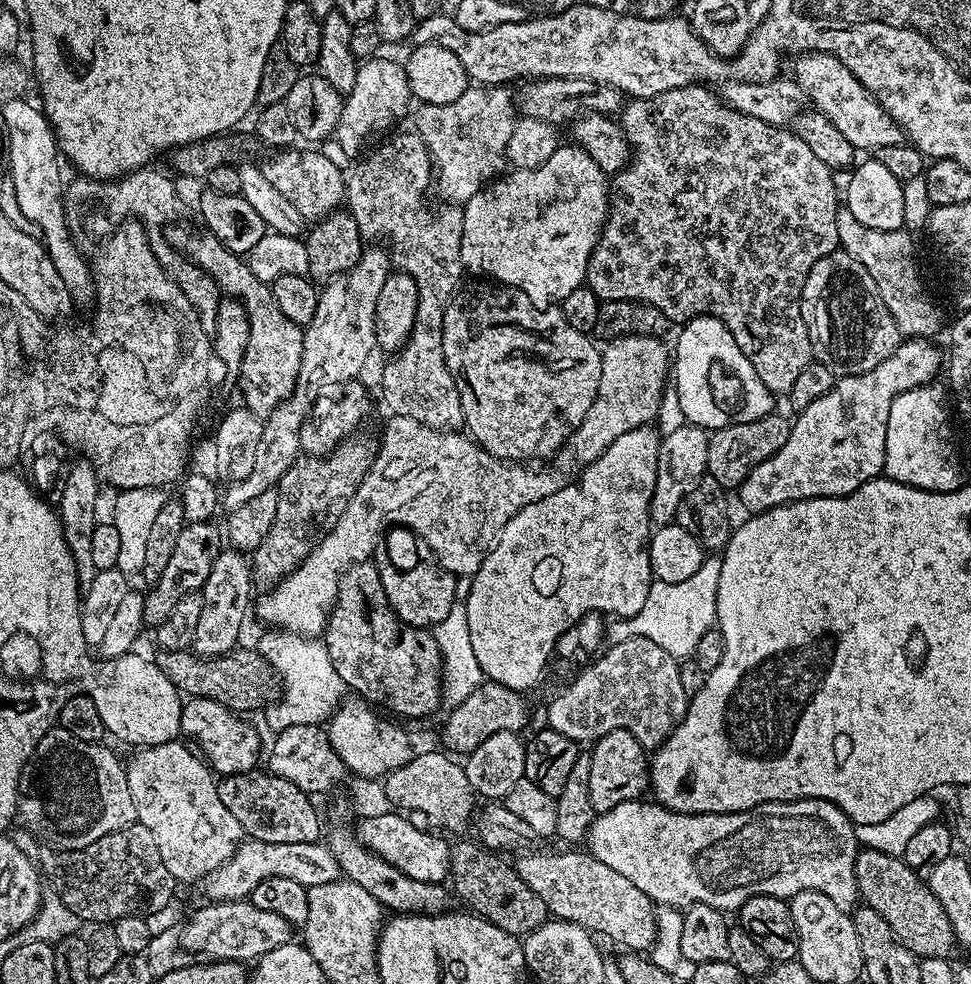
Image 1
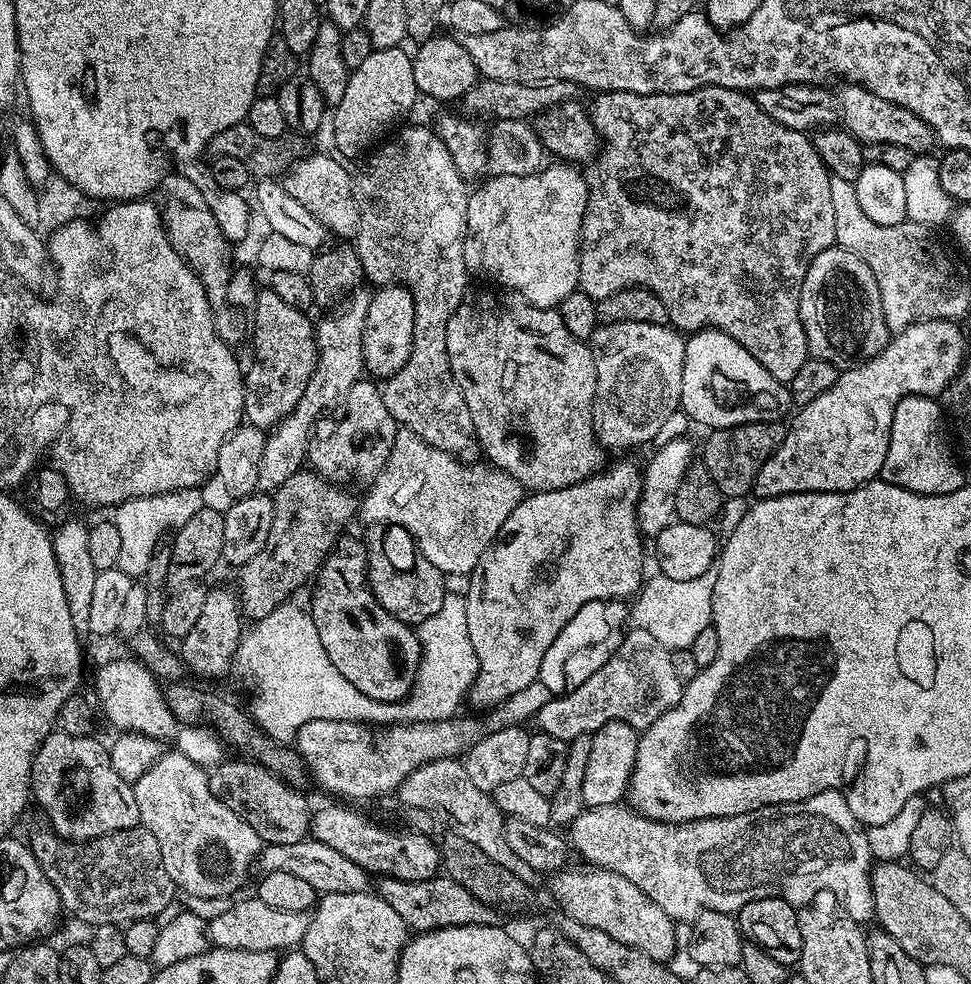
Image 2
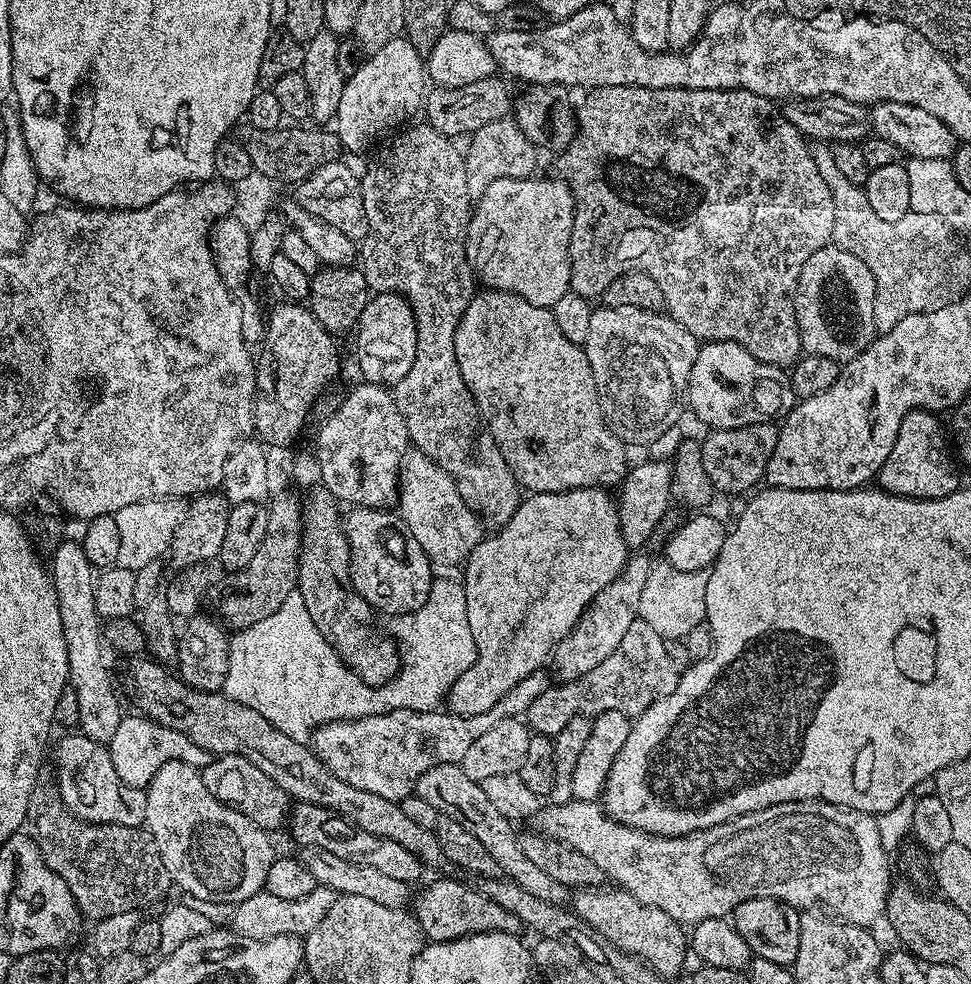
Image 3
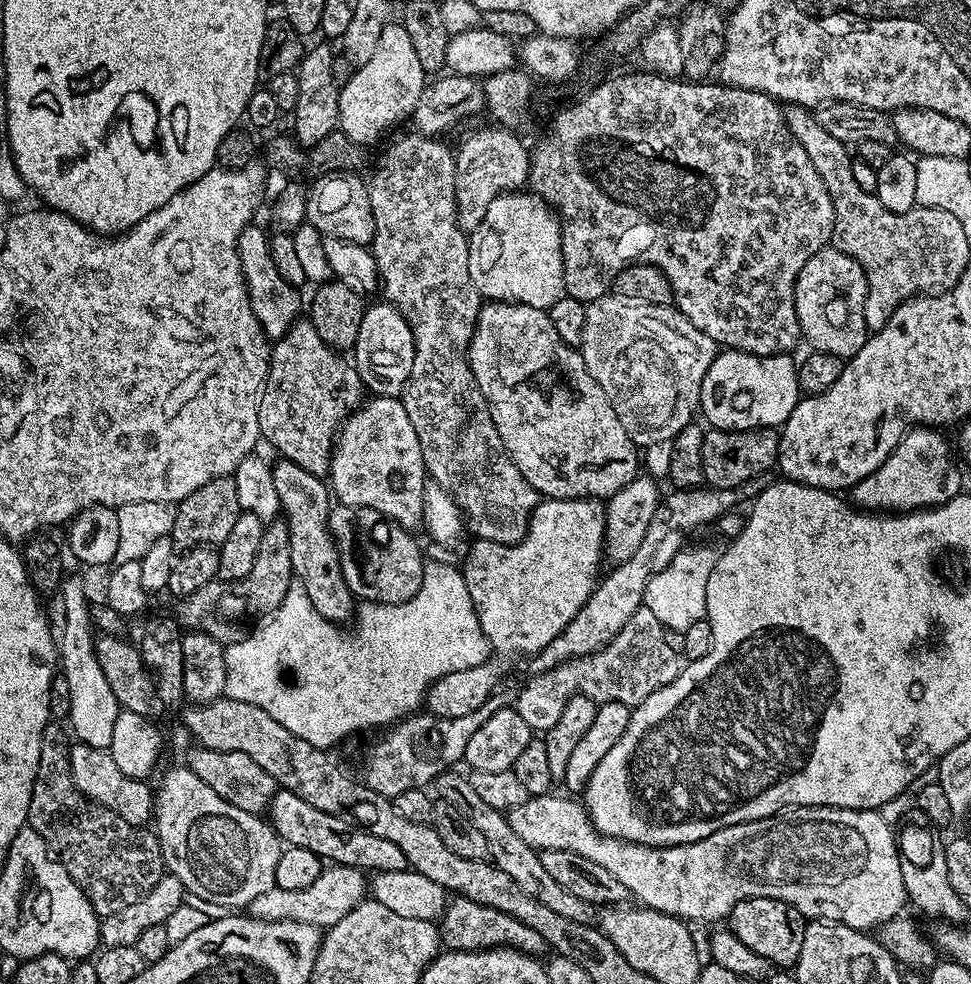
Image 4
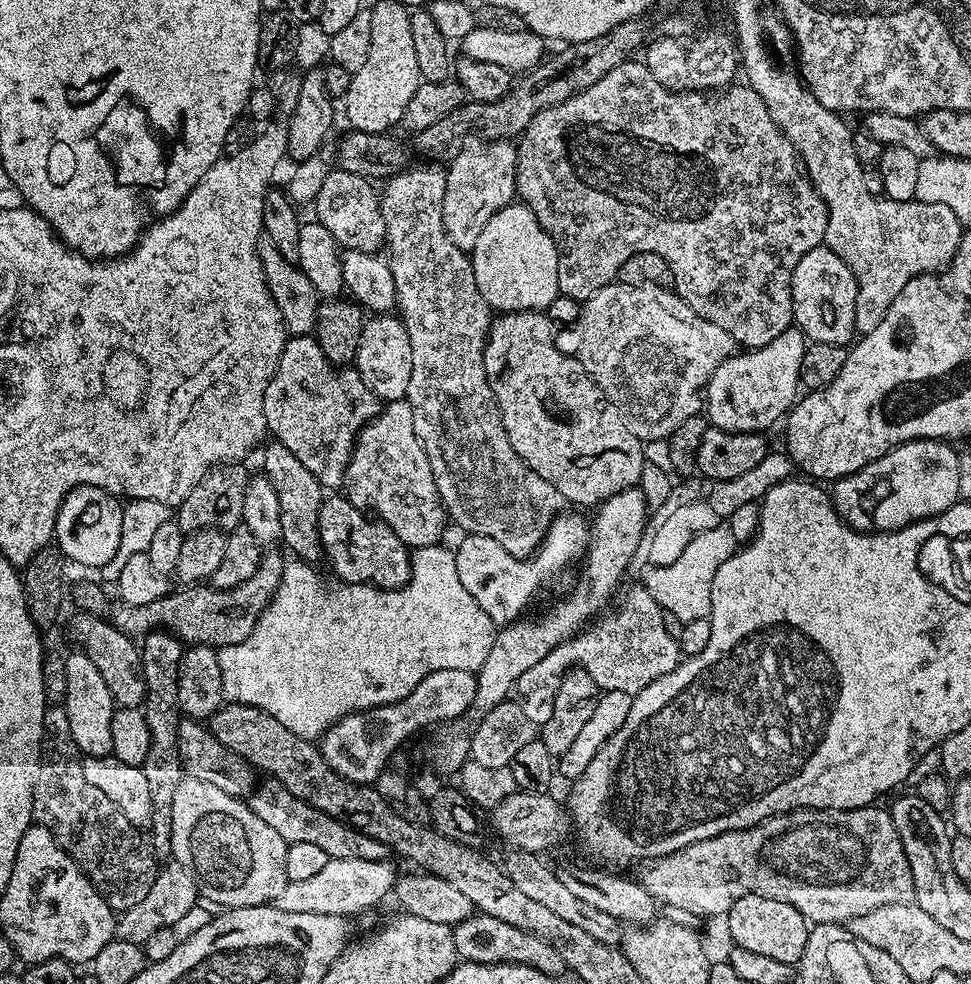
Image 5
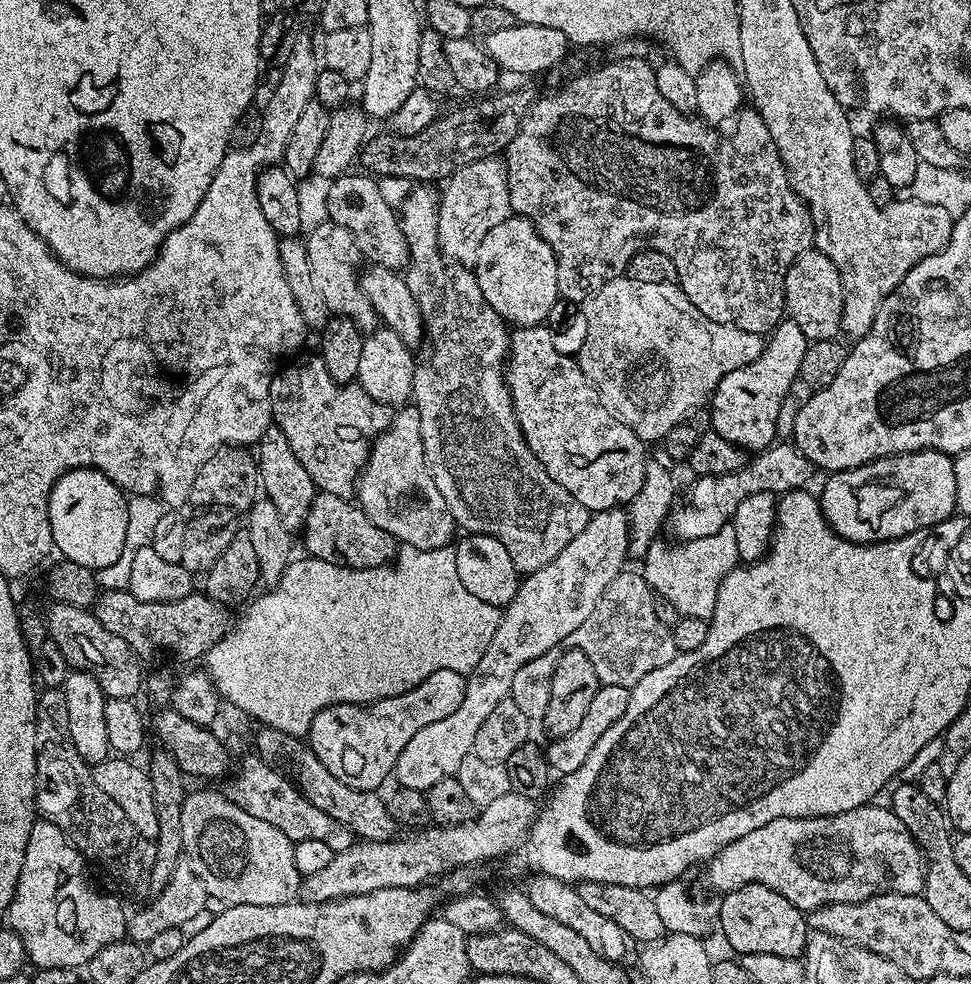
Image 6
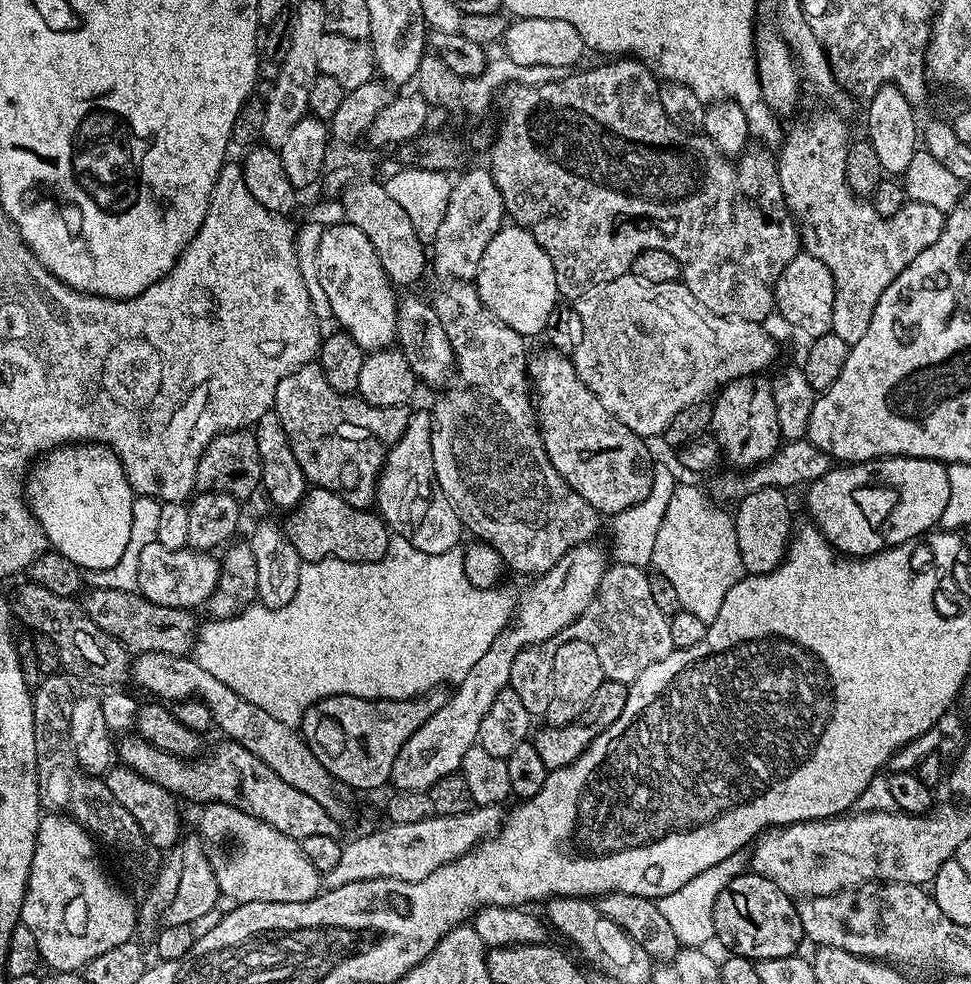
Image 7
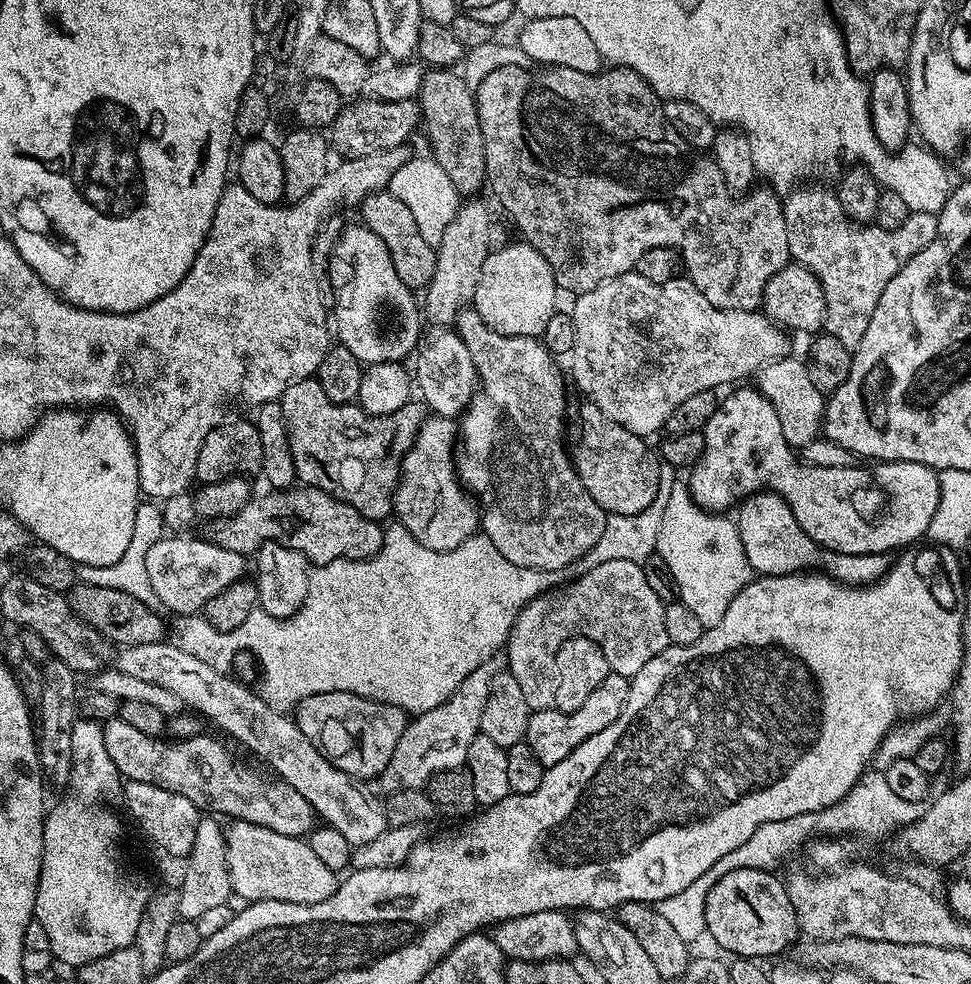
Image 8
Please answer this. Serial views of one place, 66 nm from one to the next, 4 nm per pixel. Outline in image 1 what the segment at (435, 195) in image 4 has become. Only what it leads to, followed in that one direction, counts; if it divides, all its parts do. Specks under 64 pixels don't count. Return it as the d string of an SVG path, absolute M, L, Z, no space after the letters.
M409 130L401 136L395 136L373 147L359 161L361 164L358 166L356 164L351 169L352 176L350 172L346 180L346 208L351 212L354 222L358 222L361 237L368 242L383 242L390 253L391 263L399 271L410 274L410 278L414 278L418 286L418 314L414 314L412 336L406 341L404 347L389 359L392 361L385 366L384 373L380 376L380 392L388 403L389 413L397 416L412 416L418 422L431 428L444 428L455 425L452 423L455 420L457 423L462 416L458 386L452 371L446 366L446 358L442 350L442 334L444 333L444 312L457 295L456 287L460 284L460 275L465 275L466 272L460 257L464 210L460 206L444 206L448 208L428 212L427 206L424 205L424 195L428 192L428 183L431 180L433 183L434 180L432 153L415 131Z

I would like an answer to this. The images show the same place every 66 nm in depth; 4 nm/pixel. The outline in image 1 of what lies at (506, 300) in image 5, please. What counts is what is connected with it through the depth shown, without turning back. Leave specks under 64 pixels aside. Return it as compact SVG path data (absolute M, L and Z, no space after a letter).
M557 146L554 154L550 154L550 158L546 158L546 162L542 162L542 166L537 168L518 168L501 175L487 186L481 188L478 194L471 196L463 205L464 225L462 226L462 254L460 257L465 269L471 273L481 268L486 275L493 276L496 279L493 281L497 285L522 290L522 294L526 294L526 298L530 298L530 302L534 302L534 306L539 308L558 306L566 298L566 294L571 294L572 291L578 290L585 283L592 251L596 248L596 243L600 241L600 230L608 220L610 211L609 177L598 166L598 162L594 162L594 158L590 158L590 154L586 154L586 150L582 150L578 146L571 147Z

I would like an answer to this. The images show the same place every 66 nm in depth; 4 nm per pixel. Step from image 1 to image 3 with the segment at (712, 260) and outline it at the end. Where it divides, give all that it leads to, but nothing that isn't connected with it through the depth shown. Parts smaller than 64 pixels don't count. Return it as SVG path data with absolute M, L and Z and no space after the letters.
M606 86L605 88L593 88L585 96L588 97L585 98L584 105L579 105L576 114L576 138L566 151L559 153L557 160L560 161L556 164L557 170L560 171L557 172L559 179L567 184L573 198L576 200L576 217L572 227L570 254L568 255L568 261L570 262L569 289L582 294L587 300L595 301L597 298L603 297L606 286L610 286L610 282L614 282L614 278L618 278L622 274L627 272L650 274L650 278L654 278L654 282L658 282L658 286L662 286L662 298L664 299L667 315L671 316L673 320L677 320L686 330L690 330L690 334L694 334L697 341L725 340L726 342L734 342L738 346L742 346L750 354L754 354L754 358L758 358L767 364L777 366L795 364L802 355L800 331L796 321L796 287L798 286L798 278L802 274L802 266L806 266L806 258L810 258L810 254L814 254L814 250L822 250L829 247L832 231L834 230L834 198L830 194L830 186L826 186L826 178L822 178L822 174L818 174L818 166L814 162L812 149L806 137L785 118L783 111L773 101L769 100L767 96L759 96L741 88L735 90L722 88L667 88L666 90L654 90L653 88L639 88L638 86Z

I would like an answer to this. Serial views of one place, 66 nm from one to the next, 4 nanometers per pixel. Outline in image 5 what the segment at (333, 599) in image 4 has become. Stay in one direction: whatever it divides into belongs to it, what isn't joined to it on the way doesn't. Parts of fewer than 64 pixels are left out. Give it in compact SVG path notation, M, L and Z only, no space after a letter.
M279 442L272 445L264 452L264 468L262 474L274 486L274 494L278 494L278 506L282 510L282 544L292 551L293 557L309 562L321 559L322 549L320 547L320 511L326 499L325 489L320 487L318 478L286 450L286 446Z

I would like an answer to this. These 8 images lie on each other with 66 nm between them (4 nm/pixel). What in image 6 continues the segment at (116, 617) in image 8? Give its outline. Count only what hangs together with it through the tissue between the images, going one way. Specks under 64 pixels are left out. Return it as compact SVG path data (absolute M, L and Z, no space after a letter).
M109 588L99 593L90 611L110 634L118 634L141 658L147 658L151 652L169 652L180 660L199 661L234 623L234 616L228 613L231 612L229 605L214 602L200 590L170 602L142 602L123 588Z

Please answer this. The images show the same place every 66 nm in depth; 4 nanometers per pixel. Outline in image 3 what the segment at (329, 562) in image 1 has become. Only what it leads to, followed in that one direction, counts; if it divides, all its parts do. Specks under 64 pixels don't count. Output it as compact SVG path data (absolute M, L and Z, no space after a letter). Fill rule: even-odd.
M596 306L590 314L590 330L582 347L592 367L594 382L606 393L607 419L629 445L647 446L663 431L681 423L680 415L686 412L688 379L701 345L696 336L690 334L690 330L683 328L677 320L664 312L638 310L634 306ZM412 450L405 456L400 466L399 504L398 516L403 527L416 537L428 559L437 565L463 565L474 546L485 539L485 525L458 494L456 481L426 454Z

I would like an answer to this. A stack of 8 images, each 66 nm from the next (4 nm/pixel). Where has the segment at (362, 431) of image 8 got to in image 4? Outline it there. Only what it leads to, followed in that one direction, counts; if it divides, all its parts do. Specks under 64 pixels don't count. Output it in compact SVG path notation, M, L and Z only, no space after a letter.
M300 318L280 340L271 345L268 357L268 377L264 383L264 393L260 396L258 406L258 426L260 435L269 440L280 451L285 460L310 470L310 474L324 478L328 475L328 466L338 435L338 429L349 415L356 411L366 399L366 389L358 374L355 363L344 361L345 357L335 348L326 346L318 338L311 319Z

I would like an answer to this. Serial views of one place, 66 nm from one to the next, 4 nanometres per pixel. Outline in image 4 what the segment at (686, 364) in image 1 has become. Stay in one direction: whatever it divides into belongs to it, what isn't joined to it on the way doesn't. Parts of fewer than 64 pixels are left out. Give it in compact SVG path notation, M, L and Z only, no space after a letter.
M735 350L721 351L714 358L714 362L706 376L702 378L700 387L699 411L704 412L707 422L713 428L725 428L726 430L750 430L751 428L766 428L769 426L783 425L786 418L794 410L794 406L802 399L802 393L796 377L795 359L788 354L778 356L752 356L748 352Z

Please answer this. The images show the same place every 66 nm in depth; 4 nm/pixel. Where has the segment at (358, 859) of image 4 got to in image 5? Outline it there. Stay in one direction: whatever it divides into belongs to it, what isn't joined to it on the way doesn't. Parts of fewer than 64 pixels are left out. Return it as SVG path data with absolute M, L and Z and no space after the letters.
M264 778L252 789L252 795L247 797L246 803L249 808L266 822L286 843L310 842L313 846L320 847L328 856L329 860L334 858L367 858L370 862L389 859L390 853L378 838L370 838L370 834L362 834L362 830L354 830L342 823L338 818L330 818L330 814L322 814L314 806L302 802L302 798L294 798L286 786L282 786L274 779Z

